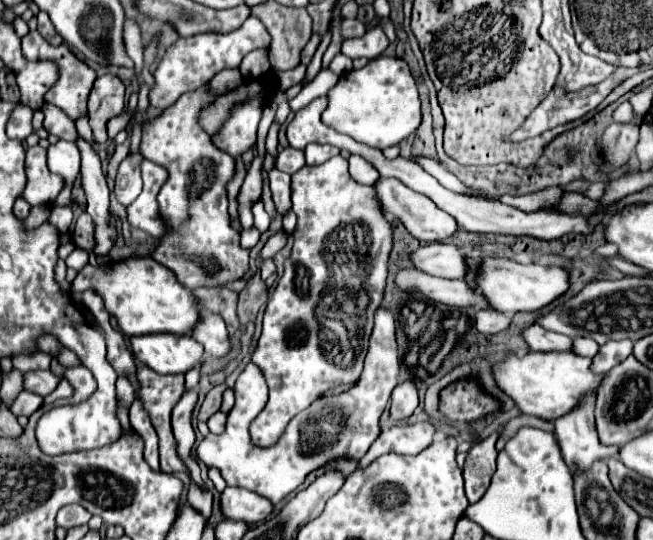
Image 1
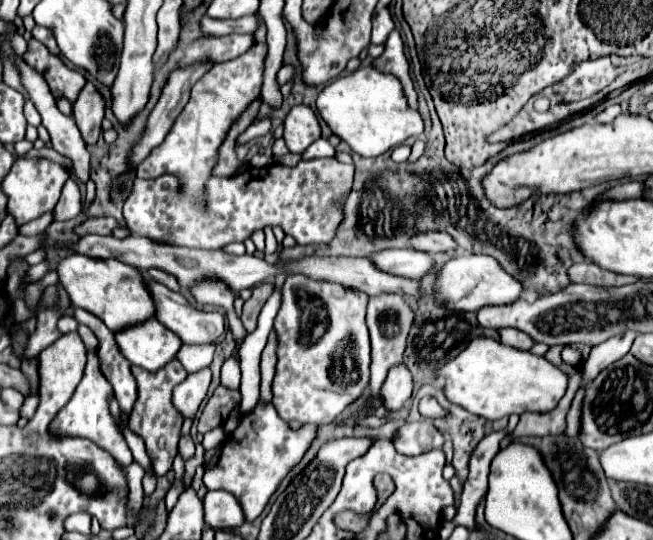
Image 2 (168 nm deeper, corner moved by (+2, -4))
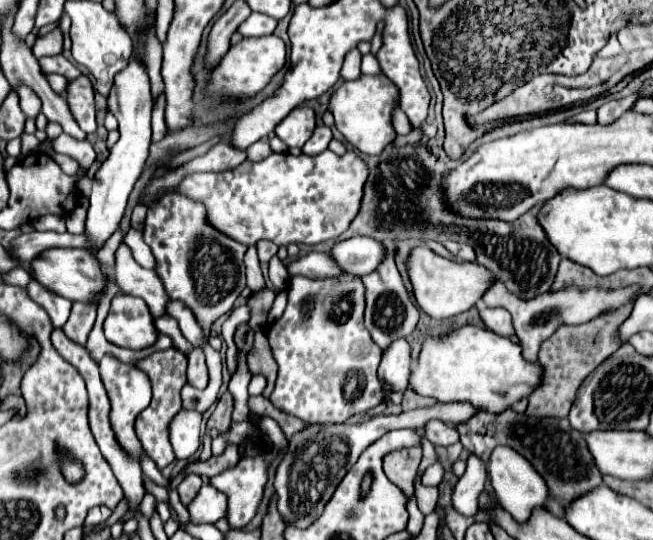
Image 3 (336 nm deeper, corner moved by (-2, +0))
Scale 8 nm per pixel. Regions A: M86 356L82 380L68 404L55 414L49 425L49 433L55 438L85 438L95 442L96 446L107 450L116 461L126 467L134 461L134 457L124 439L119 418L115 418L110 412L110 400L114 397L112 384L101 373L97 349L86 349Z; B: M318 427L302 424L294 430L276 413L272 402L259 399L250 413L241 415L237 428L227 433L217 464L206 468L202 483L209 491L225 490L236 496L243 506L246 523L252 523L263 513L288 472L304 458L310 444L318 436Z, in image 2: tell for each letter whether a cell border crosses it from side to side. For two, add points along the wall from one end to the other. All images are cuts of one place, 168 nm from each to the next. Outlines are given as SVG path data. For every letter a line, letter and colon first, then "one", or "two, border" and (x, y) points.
A: one
B: one

